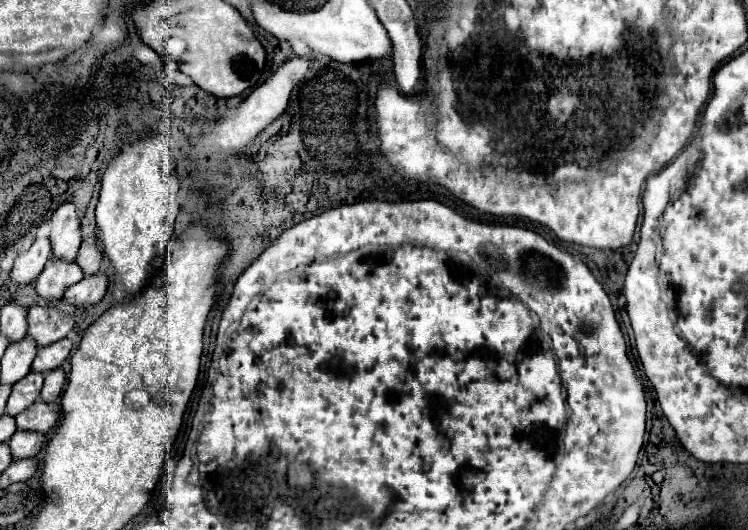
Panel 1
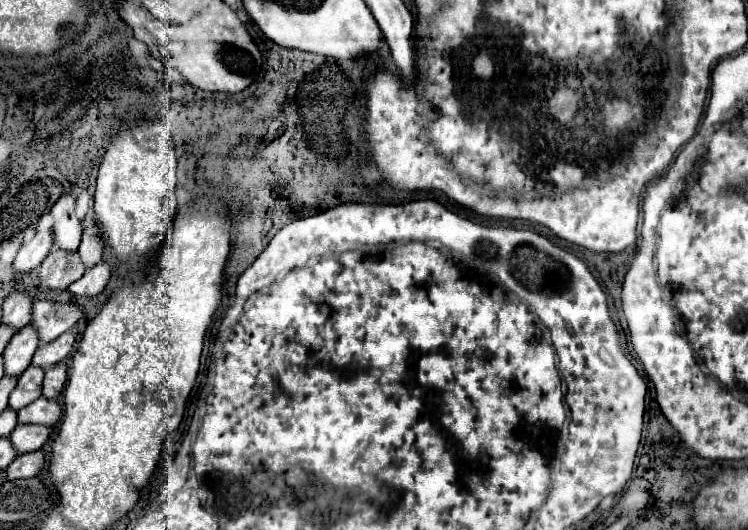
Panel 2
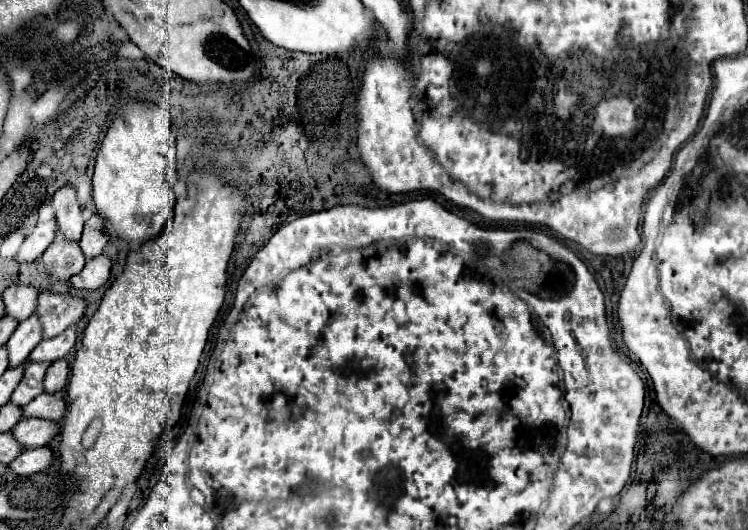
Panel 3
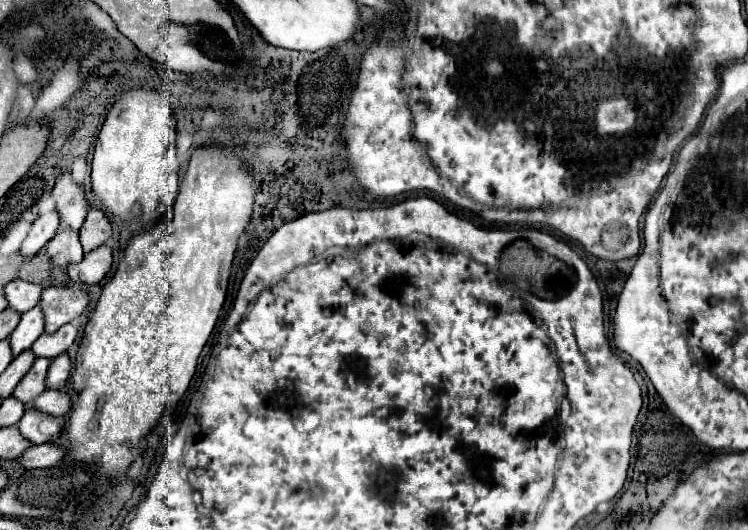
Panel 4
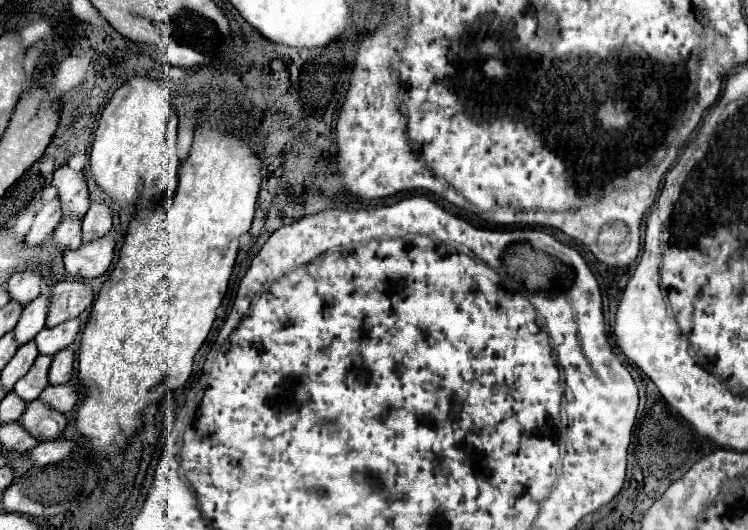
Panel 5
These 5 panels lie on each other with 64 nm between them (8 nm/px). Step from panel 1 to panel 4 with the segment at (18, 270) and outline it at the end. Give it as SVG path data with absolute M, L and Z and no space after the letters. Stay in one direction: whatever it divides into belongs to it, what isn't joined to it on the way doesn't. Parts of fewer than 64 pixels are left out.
M50 212L46 214L46 220L36 220L32 224L30 234L24 238L20 254L22 256L36 256L56 234L58 230L58 214Z

